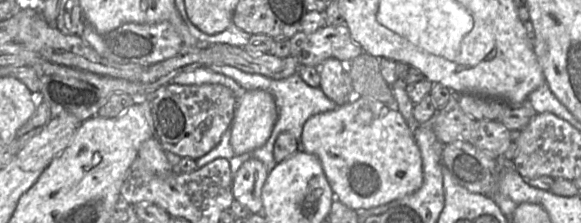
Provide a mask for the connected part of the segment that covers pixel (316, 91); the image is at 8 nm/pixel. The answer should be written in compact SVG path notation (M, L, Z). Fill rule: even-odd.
M210 65L207 68L213 72L220 73L234 79L245 90L262 89L268 91L274 97L278 110L277 121L267 142L260 148L241 155L235 155L229 160L232 180L233 176L237 173L240 166L245 161L251 158L260 160L265 165L267 171L271 172L278 164L274 159L274 144L279 134L284 131L292 133L299 142L299 150L303 150L303 148L300 146L300 140L305 123L313 115L332 111L338 107L324 94L320 87L311 87L307 85L302 80L298 72L292 74L287 78L276 80L260 74L246 73L229 65Z

